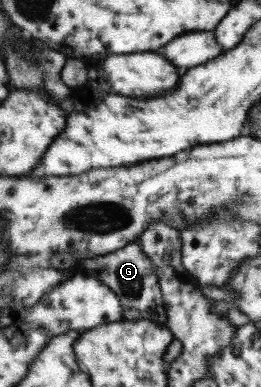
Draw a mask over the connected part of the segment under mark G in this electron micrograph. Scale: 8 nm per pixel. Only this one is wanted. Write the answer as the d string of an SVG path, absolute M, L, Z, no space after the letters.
M136 242L127 243L124 247L103 256L84 258L83 261L80 273L86 277L98 279L106 287L110 287L119 299L124 319L140 320L143 318L159 326L165 325L165 305L157 285L153 265Z

